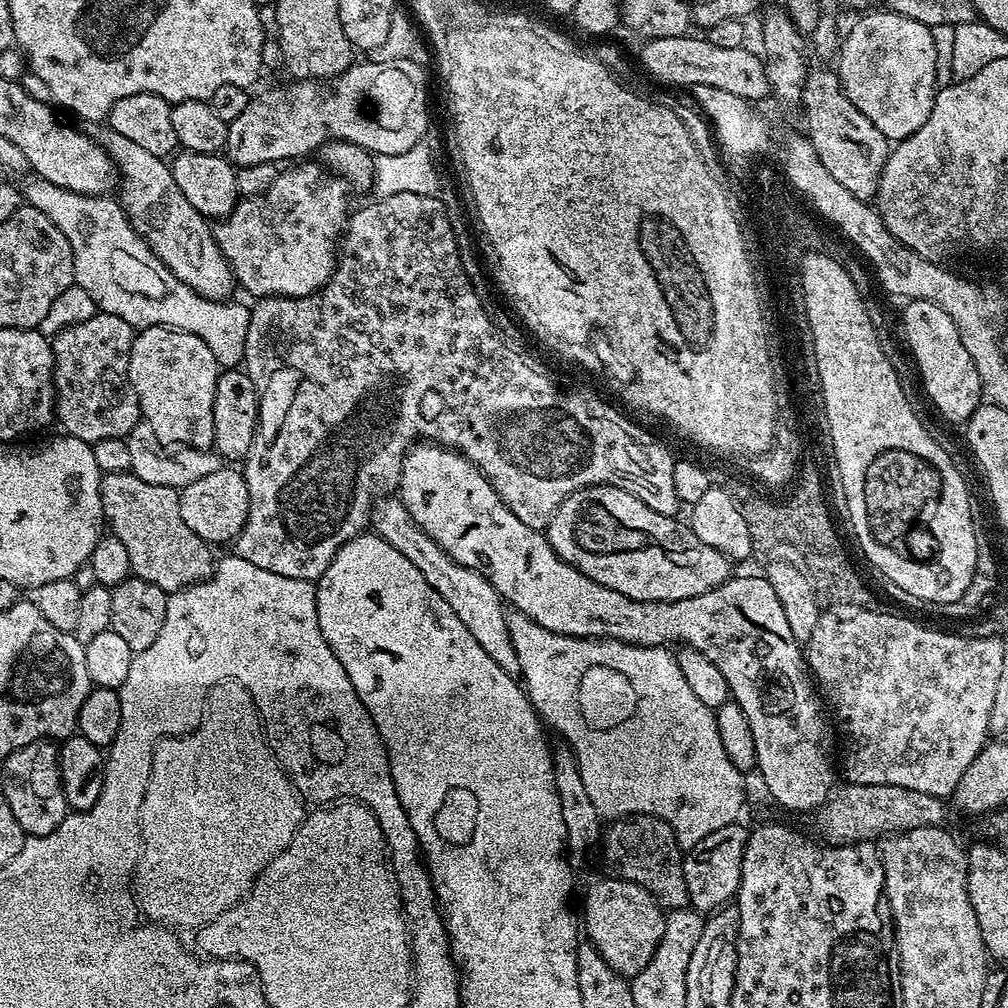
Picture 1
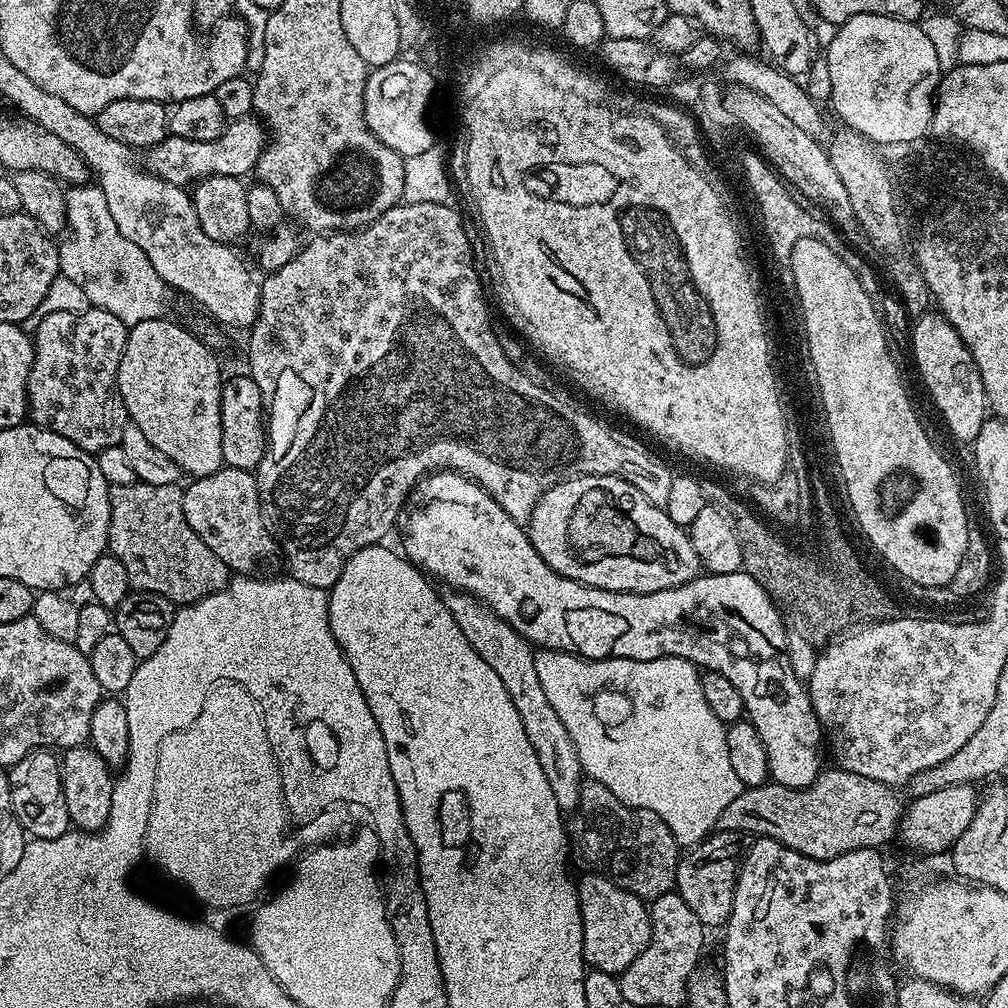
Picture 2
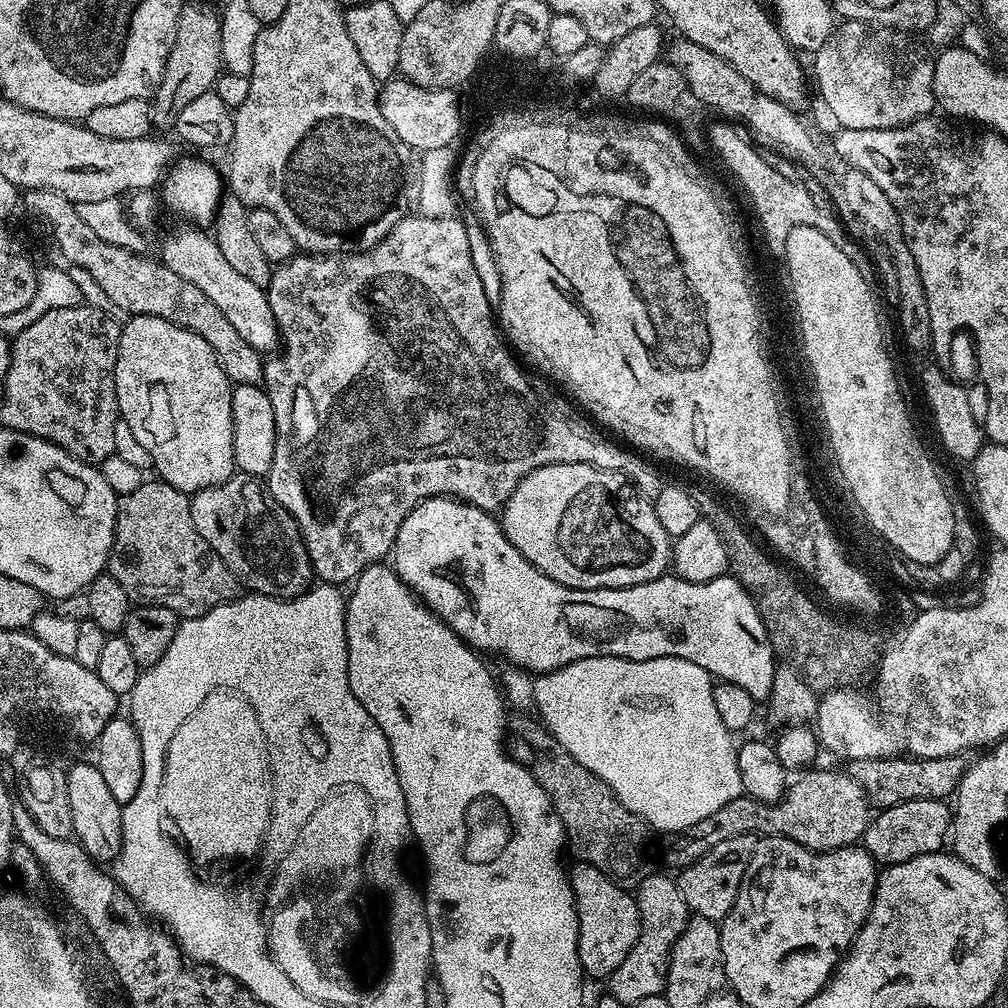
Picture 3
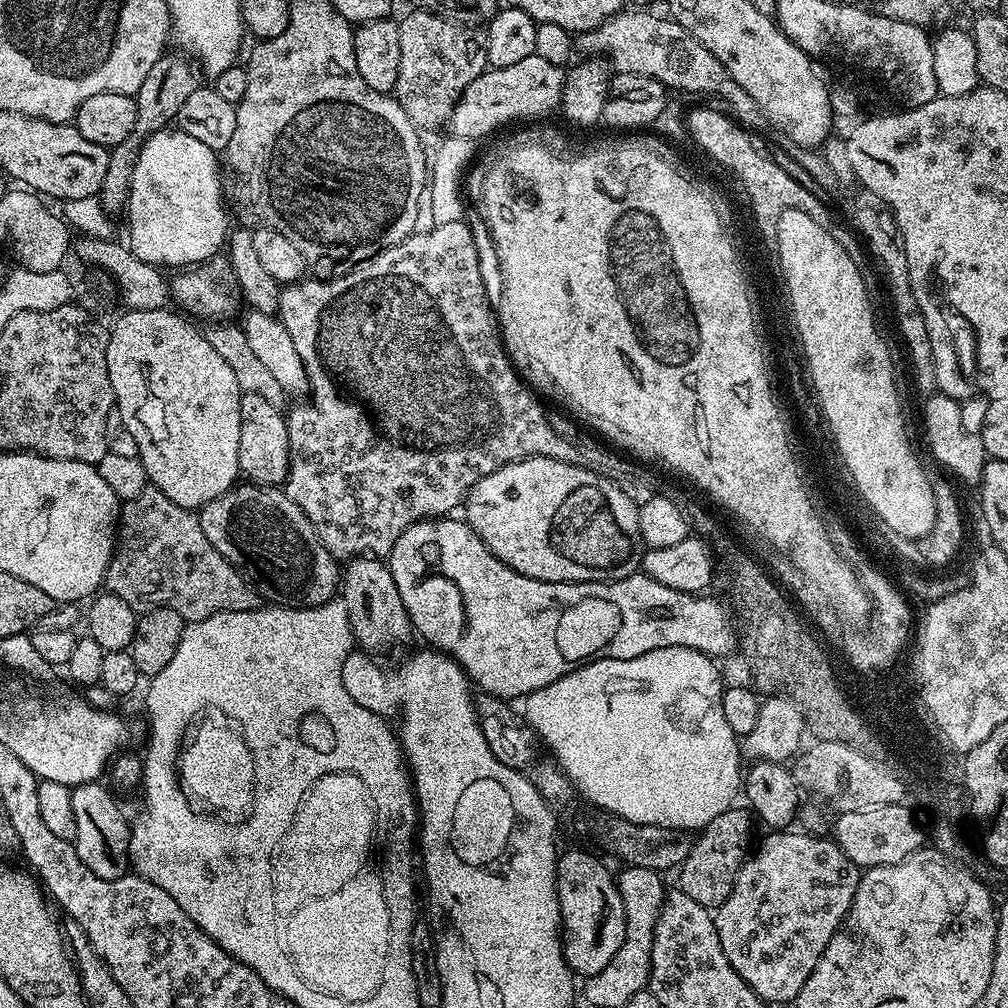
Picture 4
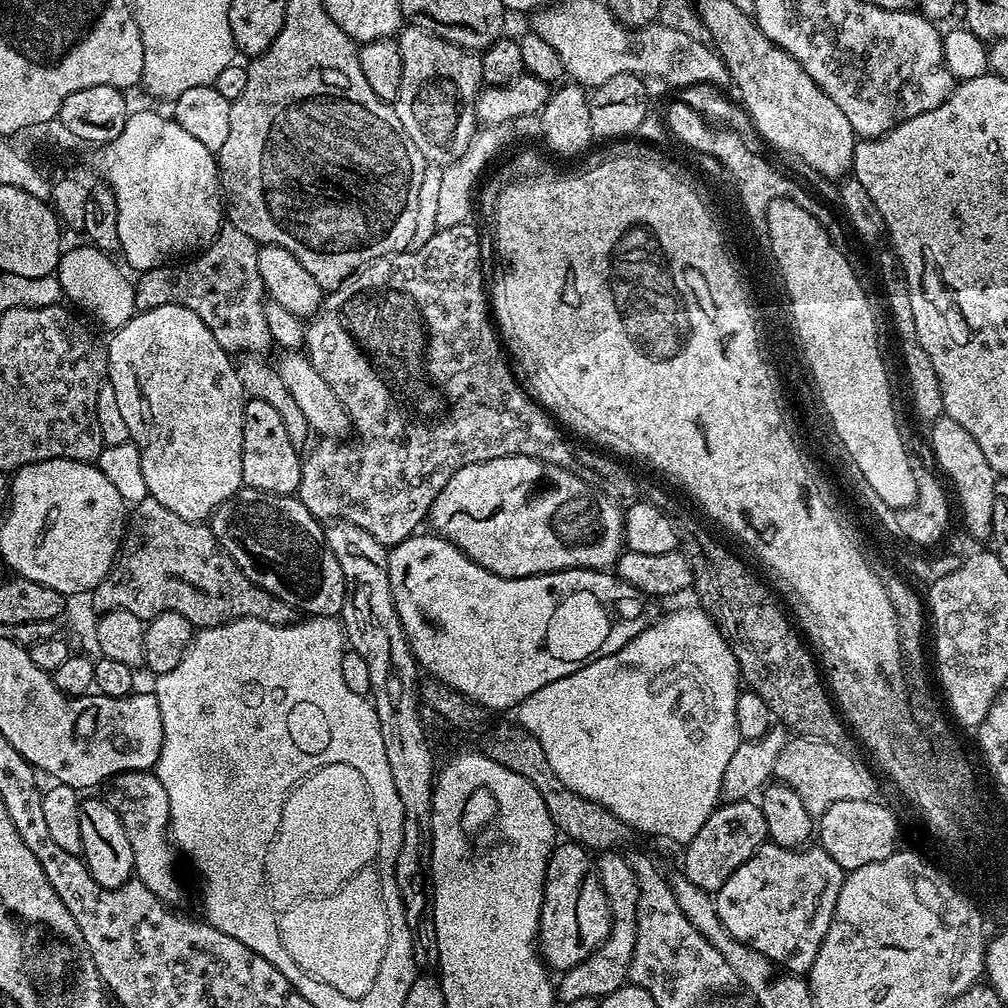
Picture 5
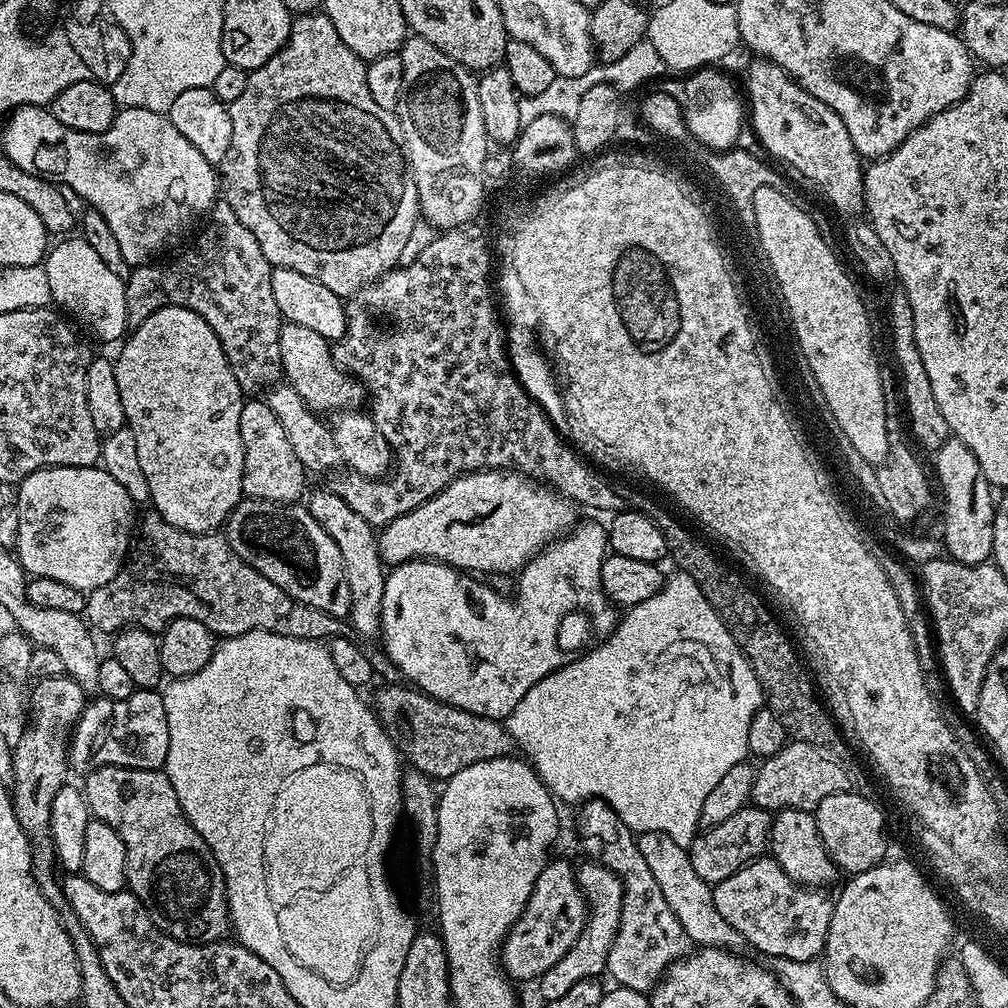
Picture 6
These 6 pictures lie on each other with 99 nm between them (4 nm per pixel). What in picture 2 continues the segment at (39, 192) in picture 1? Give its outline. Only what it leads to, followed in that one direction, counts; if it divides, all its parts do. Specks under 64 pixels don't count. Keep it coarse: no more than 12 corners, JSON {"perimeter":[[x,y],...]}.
{"perimeter":[[91,183],[65,191],[60,275],[123,324],[170,289]]}

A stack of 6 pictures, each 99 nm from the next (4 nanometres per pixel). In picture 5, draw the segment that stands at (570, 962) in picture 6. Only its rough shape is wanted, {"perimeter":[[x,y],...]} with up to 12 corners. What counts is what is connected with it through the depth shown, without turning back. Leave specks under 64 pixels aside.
{"perimeter":[[627,855],[596,870],[612,929],[558,980],[558,1000],[596,1000],[629,983],[638,930],[638,878]]}

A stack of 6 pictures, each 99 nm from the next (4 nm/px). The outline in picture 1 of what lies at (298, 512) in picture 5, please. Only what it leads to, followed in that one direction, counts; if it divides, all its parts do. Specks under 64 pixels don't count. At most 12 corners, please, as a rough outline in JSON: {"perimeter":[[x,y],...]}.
{"perimeter":[[221,466],[179,489],[182,518],[209,546],[248,517],[244,473]]}

